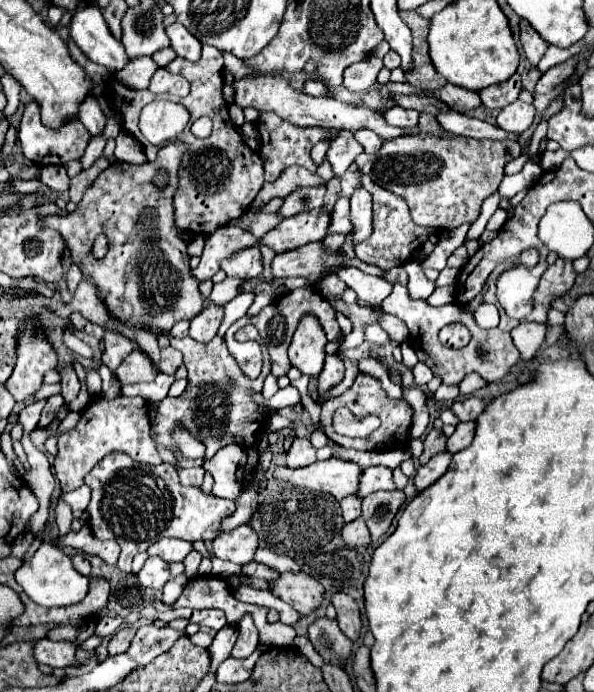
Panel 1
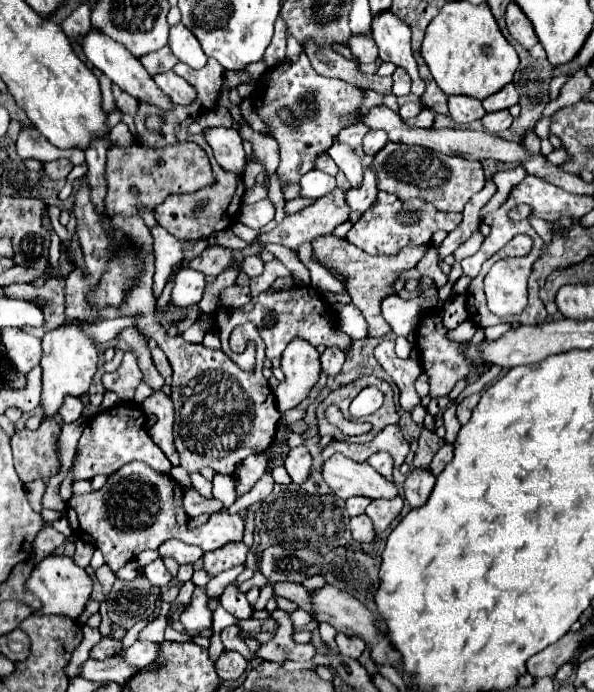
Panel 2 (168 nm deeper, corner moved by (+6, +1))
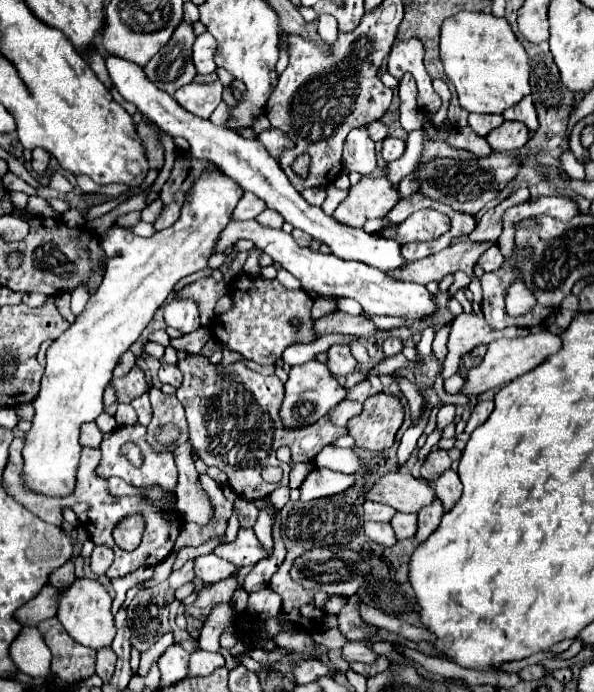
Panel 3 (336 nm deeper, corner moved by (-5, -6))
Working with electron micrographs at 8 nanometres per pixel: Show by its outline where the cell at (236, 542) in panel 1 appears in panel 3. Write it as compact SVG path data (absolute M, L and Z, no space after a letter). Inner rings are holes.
M236 577L232 579L226 579L224 583L214 583L206 589L202 589L194 601L194 605L198 609L204 609L204 607L212 607L216 603L228 603L232 599L232 593L236 591L238 583L236 583Z

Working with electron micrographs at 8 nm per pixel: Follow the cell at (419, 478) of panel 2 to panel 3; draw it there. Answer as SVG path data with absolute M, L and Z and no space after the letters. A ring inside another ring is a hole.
M436 499L436 503L430 503L428 507L424 507L424 511L418 513L418 531L414 535L418 543L426 541L428 535L432 535L438 529L442 515L444 515L444 509L440 507L440 499Z

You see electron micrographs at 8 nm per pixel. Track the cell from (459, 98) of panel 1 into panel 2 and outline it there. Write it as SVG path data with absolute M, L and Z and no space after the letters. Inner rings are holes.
M449 96L449 114L455 122L467 124L483 118L487 112L483 110L481 100L473 100L469 96Z

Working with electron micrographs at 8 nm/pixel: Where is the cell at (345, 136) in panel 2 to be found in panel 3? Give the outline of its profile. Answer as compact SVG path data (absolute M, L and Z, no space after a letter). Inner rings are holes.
M374 121L368 125L368 131L372 135L372 141L384 141L388 135L388 127L382 121Z

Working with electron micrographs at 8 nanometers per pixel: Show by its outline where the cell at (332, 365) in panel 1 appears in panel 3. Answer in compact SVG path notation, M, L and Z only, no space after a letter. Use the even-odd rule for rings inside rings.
M332 345L328 349L328 369L332 375L350 375L356 367L356 359L350 353L348 345Z

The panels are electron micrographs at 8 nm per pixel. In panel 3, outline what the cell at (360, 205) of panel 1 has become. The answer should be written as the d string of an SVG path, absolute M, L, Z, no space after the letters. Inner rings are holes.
M358 127L348 133L342 163L346 171L356 171L360 175L370 175L376 169L374 141L370 139L366 127Z

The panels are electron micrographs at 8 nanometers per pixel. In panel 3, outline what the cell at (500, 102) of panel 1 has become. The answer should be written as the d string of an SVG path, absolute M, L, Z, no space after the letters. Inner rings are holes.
M524 97L516 107L510 107L508 111L502 113L506 121L520 121L524 123L530 131L536 131L538 129L538 117L536 117L536 109L534 109L534 103L532 103L532 97Z

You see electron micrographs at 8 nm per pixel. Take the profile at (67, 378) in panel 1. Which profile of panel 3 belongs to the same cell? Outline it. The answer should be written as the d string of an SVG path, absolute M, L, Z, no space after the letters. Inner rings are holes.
M84 423L84 427L80 429L80 443L84 447L92 447L98 449L102 443L102 431L96 427L96 423Z

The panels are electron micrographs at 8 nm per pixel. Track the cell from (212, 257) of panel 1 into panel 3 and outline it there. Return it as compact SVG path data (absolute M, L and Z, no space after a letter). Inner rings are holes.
M176 299L166 303L164 307L164 321L168 327L174 327L182 331L184 335L190 331L196 331L200 327L198 307L192 303L192 299Z

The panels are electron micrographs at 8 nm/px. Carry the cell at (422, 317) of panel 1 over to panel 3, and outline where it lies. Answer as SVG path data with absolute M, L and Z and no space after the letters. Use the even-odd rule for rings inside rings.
M444 405L440 411L438 411L438 429L444 429L448 423L454 421L454 411L456 407L454 405Z

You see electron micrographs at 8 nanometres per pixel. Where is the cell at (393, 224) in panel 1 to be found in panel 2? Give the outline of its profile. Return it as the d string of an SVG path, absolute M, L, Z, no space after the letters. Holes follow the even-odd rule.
M379 190L375 204L369 210L365 210L361 214L361 218L357 220L357 224L347 232L347 240L351 244L355 244L357 248L365 250L367 254L373 254L373 256L395 256L405 246L425 246L425 244L429 244L431 236L437 230L451 232L451 230L455 230L459 226L459 222L461 222L461 214L443 214L443 212L437 212L435 208L429 208L429 204L421 206L421 208L413 208L411 200L409 202L401 202L397 196ZM401 210L413 210L415 220L411 224L401 222L399 220Z

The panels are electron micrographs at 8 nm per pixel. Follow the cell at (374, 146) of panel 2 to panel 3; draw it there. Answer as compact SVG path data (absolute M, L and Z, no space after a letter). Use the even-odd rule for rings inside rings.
M386 137L384 139L384 147L382 147L382 157L386 163L390 161L396 161L404 155L404 147L406 143L402 139L394 139L394 137Z

